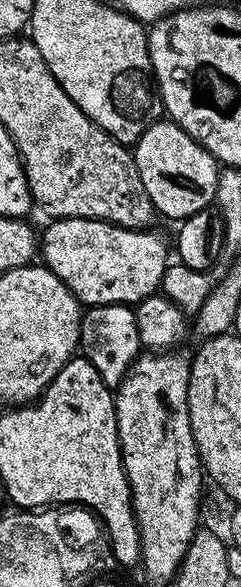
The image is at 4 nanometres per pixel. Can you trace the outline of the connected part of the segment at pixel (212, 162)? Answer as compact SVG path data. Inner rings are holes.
M153 123L139 136L132 152L143 189L158 216L184 221L206 210L216 200L219 164L213 154L199 146L178 123Z

